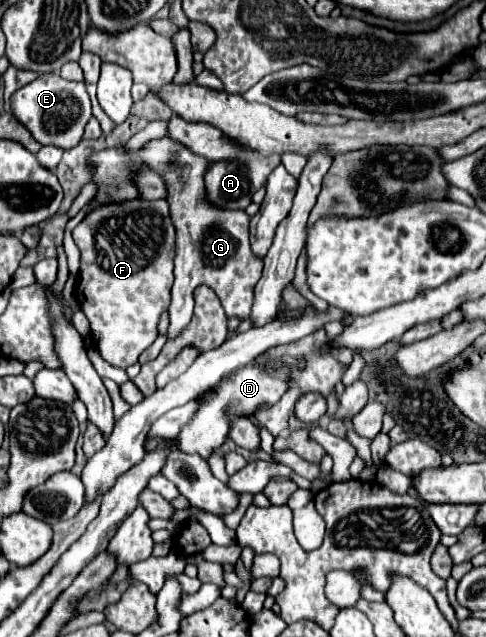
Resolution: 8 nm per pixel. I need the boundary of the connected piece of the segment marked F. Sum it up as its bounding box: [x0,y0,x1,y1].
[72,200,174,368]

